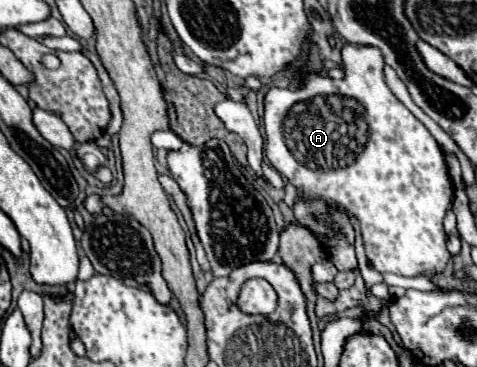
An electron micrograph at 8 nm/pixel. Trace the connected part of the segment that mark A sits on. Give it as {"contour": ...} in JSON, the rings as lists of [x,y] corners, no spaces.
{"contour":[[[348,44],[342,48],[342,60],[346,68],[344,80],[314,76],[300,90],[270,88],[266,92],[264,130],[268,142],[264,152],[280,176],[302,194],[336,202],[358,218],[366,258],[376,272],[394,272],[400,276],[440,274],[450,260],[442,218],[454,196],[444,150],[386,86],[380,50]]]}

